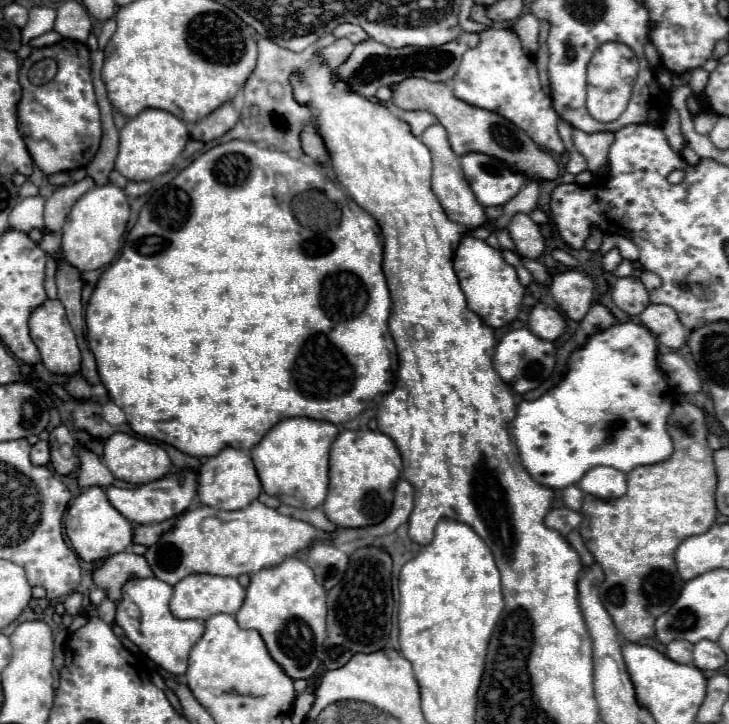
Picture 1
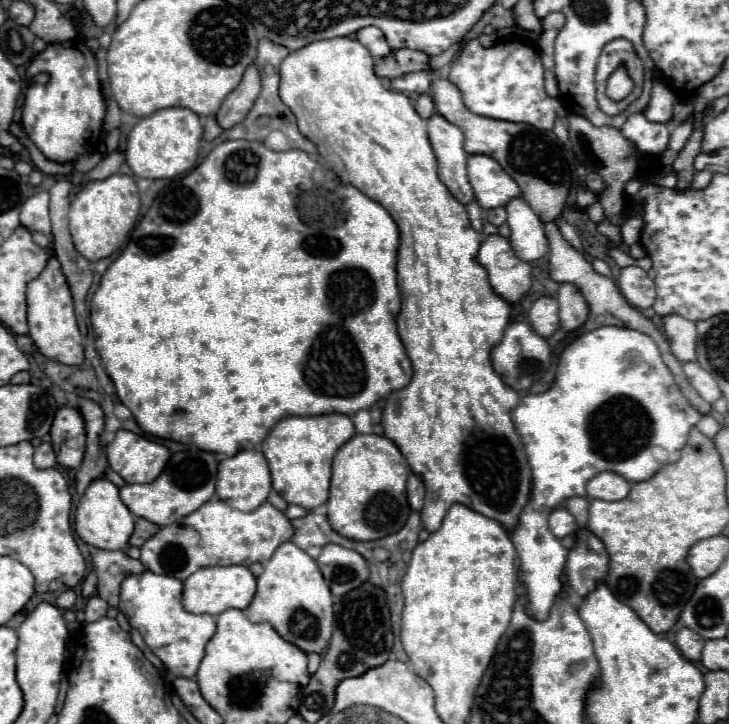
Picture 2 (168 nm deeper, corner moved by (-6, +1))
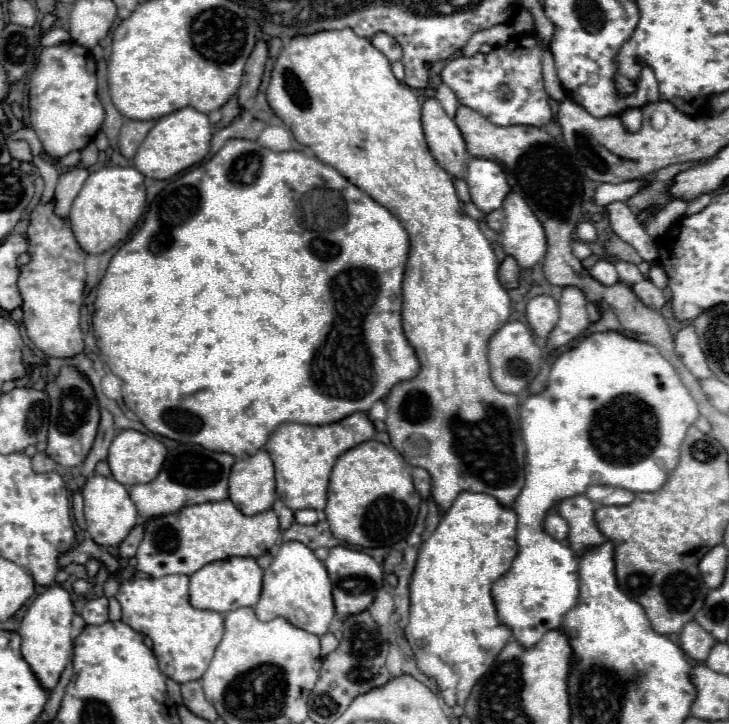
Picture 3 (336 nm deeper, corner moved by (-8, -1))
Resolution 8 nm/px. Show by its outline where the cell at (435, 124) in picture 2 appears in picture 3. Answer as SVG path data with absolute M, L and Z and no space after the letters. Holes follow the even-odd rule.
M428 98L422 104L422 130L434 160L448 174L462 178L468 160L466 144L456 122L444 112L436 98Z

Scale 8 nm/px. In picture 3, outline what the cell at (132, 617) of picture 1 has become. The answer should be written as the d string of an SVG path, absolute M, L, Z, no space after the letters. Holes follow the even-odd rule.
M136 576L124 580L116 592L116 600L122 606L122 622L152 640L152 652L164 676L178 684L202 678L218 642L222 640L224 618L218 612L198 610L190 604L188 576Z

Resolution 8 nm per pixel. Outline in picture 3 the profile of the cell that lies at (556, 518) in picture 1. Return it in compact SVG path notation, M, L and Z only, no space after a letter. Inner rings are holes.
M552 512L552 514L546 516L544 528L546 528L546 532L548 532L552 538L556 538L556 540L560 540L560 542L568 538L568 524L566 524L566 520L564 520L560 514L556 514L556 512Z

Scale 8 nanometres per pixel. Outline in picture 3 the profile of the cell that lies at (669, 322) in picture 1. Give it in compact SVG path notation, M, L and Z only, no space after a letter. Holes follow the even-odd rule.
M686 326L682 328L678 334L676 334L676 354L678 358L682 360L682 364L698 378L698 380L704 380L708 376L712 376L712 370L708 368L708 362L706 362L706 356L700 348L700 340L694 332L692 326Z

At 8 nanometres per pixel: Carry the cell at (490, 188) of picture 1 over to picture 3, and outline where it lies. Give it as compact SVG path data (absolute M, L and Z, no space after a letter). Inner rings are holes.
M472 158L466 168L464 180L468 184L472 202L484 214L502 208L502 202L504 202L506 194L510 192L506 174L504 174L502 166L494 160Z

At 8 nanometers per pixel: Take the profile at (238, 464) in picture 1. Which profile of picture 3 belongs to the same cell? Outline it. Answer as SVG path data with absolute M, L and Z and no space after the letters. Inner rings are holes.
M258 450L254 456L248 456L232 466L230 472L230 500L244 512L246 516L266 512L272 508L276 500L276 484L274 484L274 466L272 458L266 450Z

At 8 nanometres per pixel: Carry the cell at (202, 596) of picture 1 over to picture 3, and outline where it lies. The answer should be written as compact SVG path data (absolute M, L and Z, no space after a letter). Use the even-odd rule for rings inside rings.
M234 556L206 564L204 568L200 568L190 576L190 604L200 610L214 610L224 614L242 606L256 606L260 598L260 588L262 588L262 568L258 566L256 558Z

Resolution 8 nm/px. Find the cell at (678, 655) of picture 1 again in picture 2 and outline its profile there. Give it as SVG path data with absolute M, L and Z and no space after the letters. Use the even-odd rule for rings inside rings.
M680 628L678 634L676 634L676 646L680 648L680 652L682 652L688 660L696 662L696 660L700 660L702 646L704 646L704 638L698 636L698 634L694 634L694 632L688 630L688 628Z

